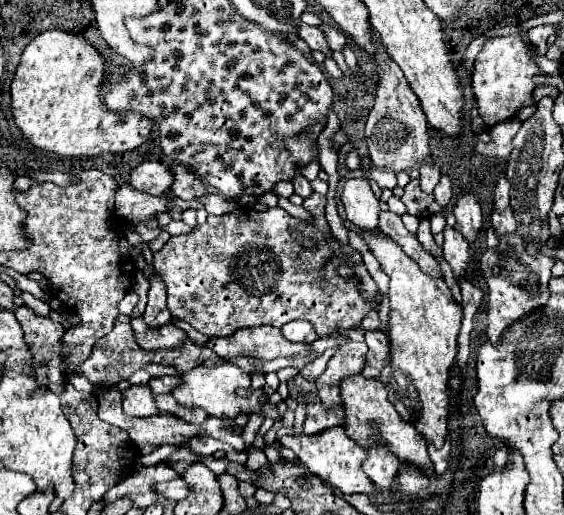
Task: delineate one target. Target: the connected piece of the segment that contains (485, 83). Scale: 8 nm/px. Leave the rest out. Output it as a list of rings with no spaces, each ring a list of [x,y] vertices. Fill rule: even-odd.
[[[518,35],[488,39],[474,61],[472,71],[472,89],[476,97],[478,115],[486,125],[496,125],[516,115],[516,111],[524,105],[532,105],[532,89],[534,89],[534,73],[542,73],[528,57],[526,47]]]

